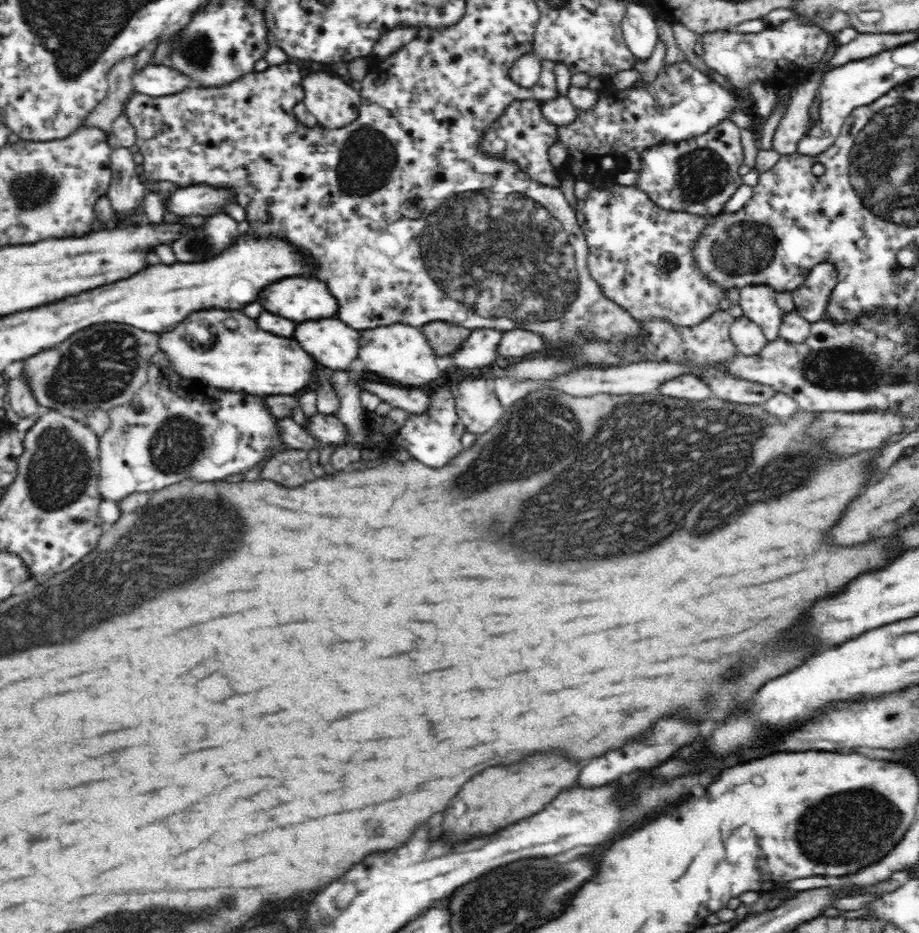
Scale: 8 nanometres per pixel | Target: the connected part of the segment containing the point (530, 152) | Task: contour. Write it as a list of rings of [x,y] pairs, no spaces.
[[[516,101],[500,118],[498,123],[493,125],[487,136],[482,140],[486,153],[506,157],[516,161],[525,173],[530,173],[532,179],[540,184],[560,186],[561,180],[556,175],[555,168],[548,160],[548,149],[551,140],[556,138],[556,128],[554,124],[547,122],[540,114],[540,105],[538,101]]]

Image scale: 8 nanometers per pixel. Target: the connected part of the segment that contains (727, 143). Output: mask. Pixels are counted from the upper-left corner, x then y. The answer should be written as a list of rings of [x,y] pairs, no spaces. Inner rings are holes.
[[[722,120],[709,132],[690,140],[671,144],[664,143],[658,146],[646,148],[646,152],[641,154],[641,170],[636,173],[634,182],[638,187],[644,189],[649,194],[650,199],[666,209],[676,209],[676,211],[690,211],[694,213],[722,213],[722,207],[730,200],[735,188],[743,181],[738,173],[743,162],[743,149],[741,145],[741,129],[738,129],[730,120]]]

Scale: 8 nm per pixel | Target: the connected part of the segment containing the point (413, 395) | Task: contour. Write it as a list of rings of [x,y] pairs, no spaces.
[[[366,379],[360,382],[360,387],[362,390],[380,396],[383,401],[393,407],[402,408],[409,414],[426,414],[426,410],[430,410],[430,396],[418,388],[412,390],[412,388],[394,386],[388,382],[371,382]]]

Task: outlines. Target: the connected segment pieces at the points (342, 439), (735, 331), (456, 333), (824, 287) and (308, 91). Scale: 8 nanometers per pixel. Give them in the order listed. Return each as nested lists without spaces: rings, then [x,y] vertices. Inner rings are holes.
[[[315,413],[307,418],[306,429],[324,444],[330,446],[342,446],[350,442],[350,429],[336,417]]]
[[[745,316],[737,318],[729,328],[729,335],[738,353],[756,356],[769,341],[762,329]]]
[[[444,320],[426,322],[419,329],[425,338],[430,340],[429,344],[437,356],[454,352],[454,348],[459,348],[458,344],[462,344],[462,340],[466,340],[466,336],[470,334],[469,328]]]
[[[822,261],[809,270],[806,282],[797,290],[790,291],[795,304],[795,313],[811,323],[822,320],[826,299],[838,282],[836,267]]]
[[[310,70],[304,72],[302,80],[302,89],[304,89],[303,104],[310,113],[314,114],[318,124],[325,128],[342,128],[350,124],[355,116],[358,116],[358,107],[361,103],[361,97],[358,90],[354,90],[351,81],[347,78],[339,77],[337,74],[327,70]]]

